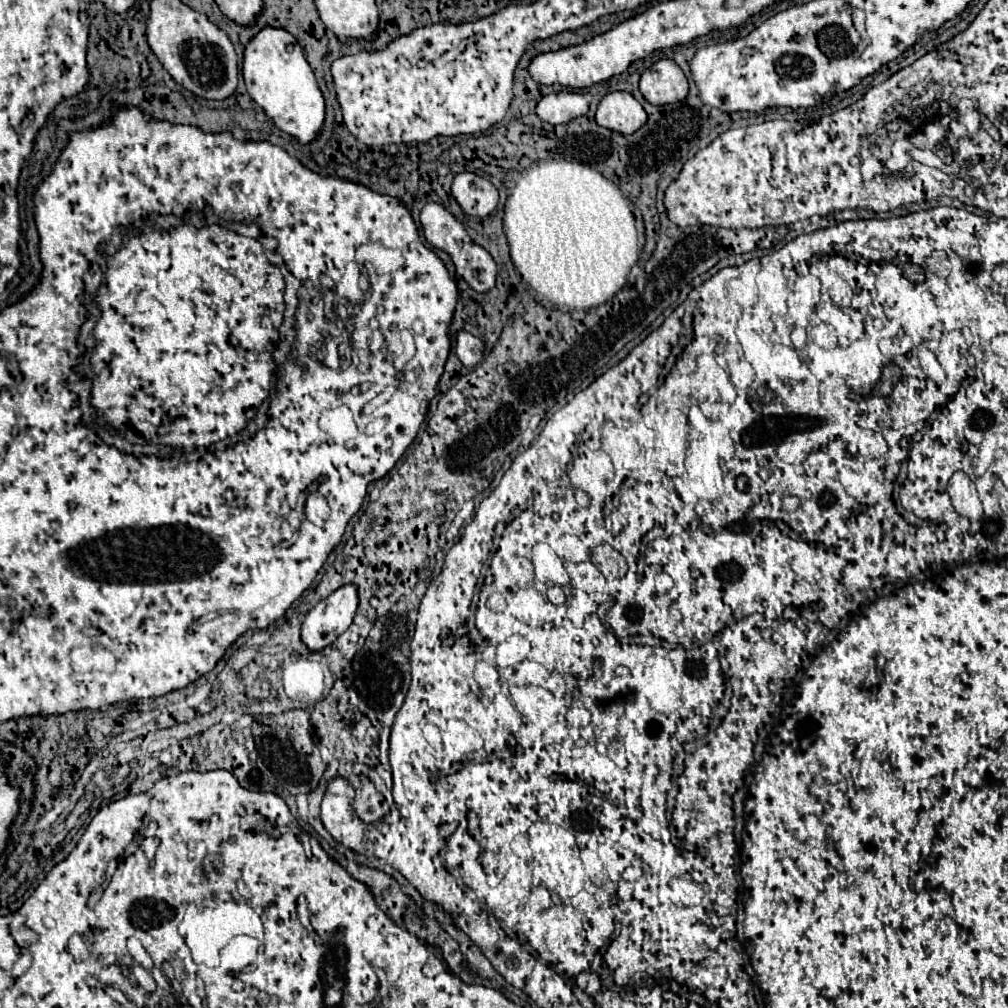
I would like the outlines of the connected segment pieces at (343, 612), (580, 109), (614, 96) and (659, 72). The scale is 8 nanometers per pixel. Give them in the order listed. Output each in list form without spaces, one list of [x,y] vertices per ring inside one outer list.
[[[343,585],[327,599],[319,601],[301,625],[301,641],[309,651],[321,651],[331,645],[353,621],[357,611],[357,587]]]
[[[559,91],[545,95],[539,103],[535,113],[551,125],[563,125],[571,119],[577,119],[589,111],[589,101],[583,93],[577,91]]]
[[[615,91],[601,99],[597,107],[597,123],[621,135],[631,135],[647,121],[647,113],[631,93]]]
[[[661,59],[641,75],[639,89],[651,105],[669,105],[687,97],[689,83],[675,61]]]

